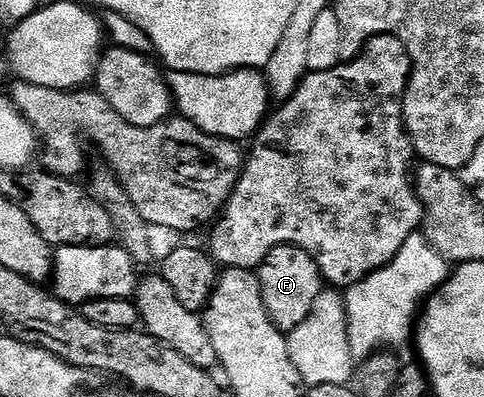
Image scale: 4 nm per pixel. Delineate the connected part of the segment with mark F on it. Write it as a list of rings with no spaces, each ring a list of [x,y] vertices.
[[[276,246],[263,260],[259,268],[263,304],[271,320],[281,331],[299,328],[303,320],[315,308],[315,300],[321,295],[323,279],[315,260],[298,246]]]

